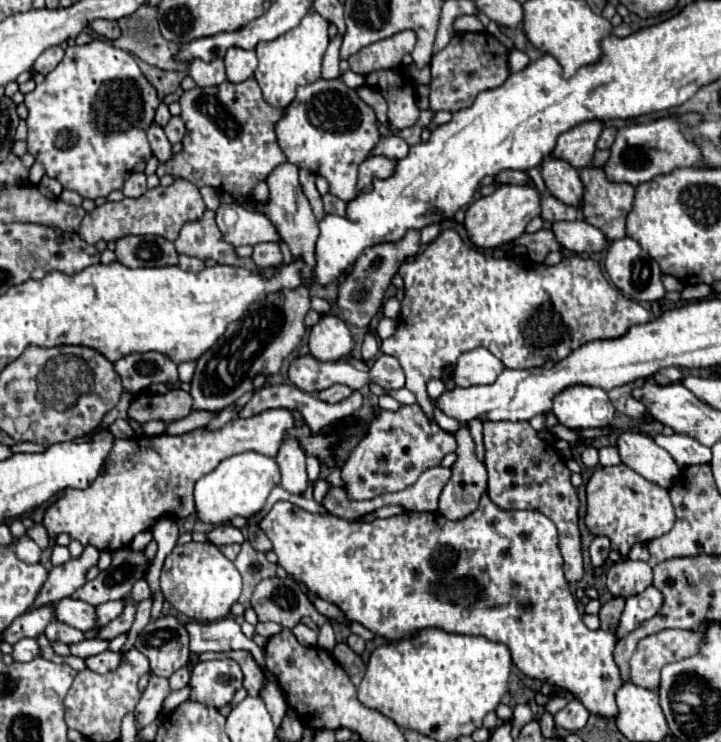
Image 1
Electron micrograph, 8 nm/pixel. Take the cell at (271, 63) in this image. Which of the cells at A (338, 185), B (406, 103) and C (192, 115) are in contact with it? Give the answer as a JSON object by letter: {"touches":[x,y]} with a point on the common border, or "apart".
{"A":{"touches":[302,86]},"B":"apart","C":{"touches":[264,98]}}

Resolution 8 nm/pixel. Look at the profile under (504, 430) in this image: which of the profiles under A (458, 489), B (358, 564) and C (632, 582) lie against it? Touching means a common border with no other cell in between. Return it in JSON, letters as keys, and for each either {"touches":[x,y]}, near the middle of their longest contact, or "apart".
{"A":{"touches":[487,476]},"B":{"touches":[548,518]},"C":"apart"}

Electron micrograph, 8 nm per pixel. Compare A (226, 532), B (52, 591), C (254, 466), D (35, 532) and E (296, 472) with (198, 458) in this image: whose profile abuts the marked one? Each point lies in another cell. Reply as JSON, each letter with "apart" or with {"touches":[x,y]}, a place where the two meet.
{"A":"apart","B":{"touches":[94,547]},"C":{"touches":[218,464]},"D":{"touches":[46,531]},"E":{"touches":[295,439]}}

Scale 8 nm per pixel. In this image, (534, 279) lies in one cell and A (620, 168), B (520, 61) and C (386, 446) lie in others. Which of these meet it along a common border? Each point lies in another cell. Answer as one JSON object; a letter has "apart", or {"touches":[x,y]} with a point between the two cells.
{"A":"apart","B":"apart","C":{"touches":[424,410]}}

